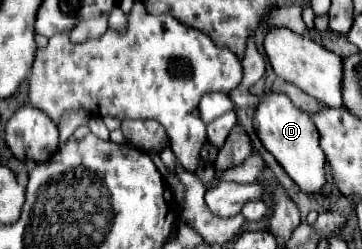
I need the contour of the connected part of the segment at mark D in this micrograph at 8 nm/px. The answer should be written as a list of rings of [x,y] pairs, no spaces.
[[[267,92],[253,112],[253,128],[263,142],[263,146],[277,158],[283,170],[291,176],[291,180],[309,194],[315,194],[325,184],[325,154],[319,146],[317,128],[313,126],[313,118],[303,110],[297,110],[293,102],[289,102],[287,94]]]

